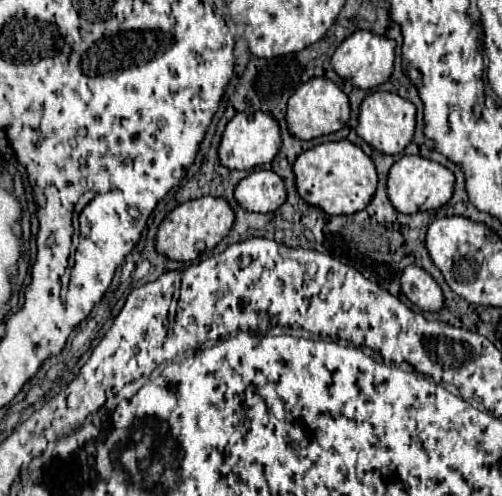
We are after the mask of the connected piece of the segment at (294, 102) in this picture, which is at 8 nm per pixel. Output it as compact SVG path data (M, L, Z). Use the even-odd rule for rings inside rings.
M313 78L305 82L299 90L295 90L295 94L287 102L285 122L289 126L289 134L299 140L313 140L333 134L339 128L343 128L347 120L349 120L349 100L345 92L325 78Z

